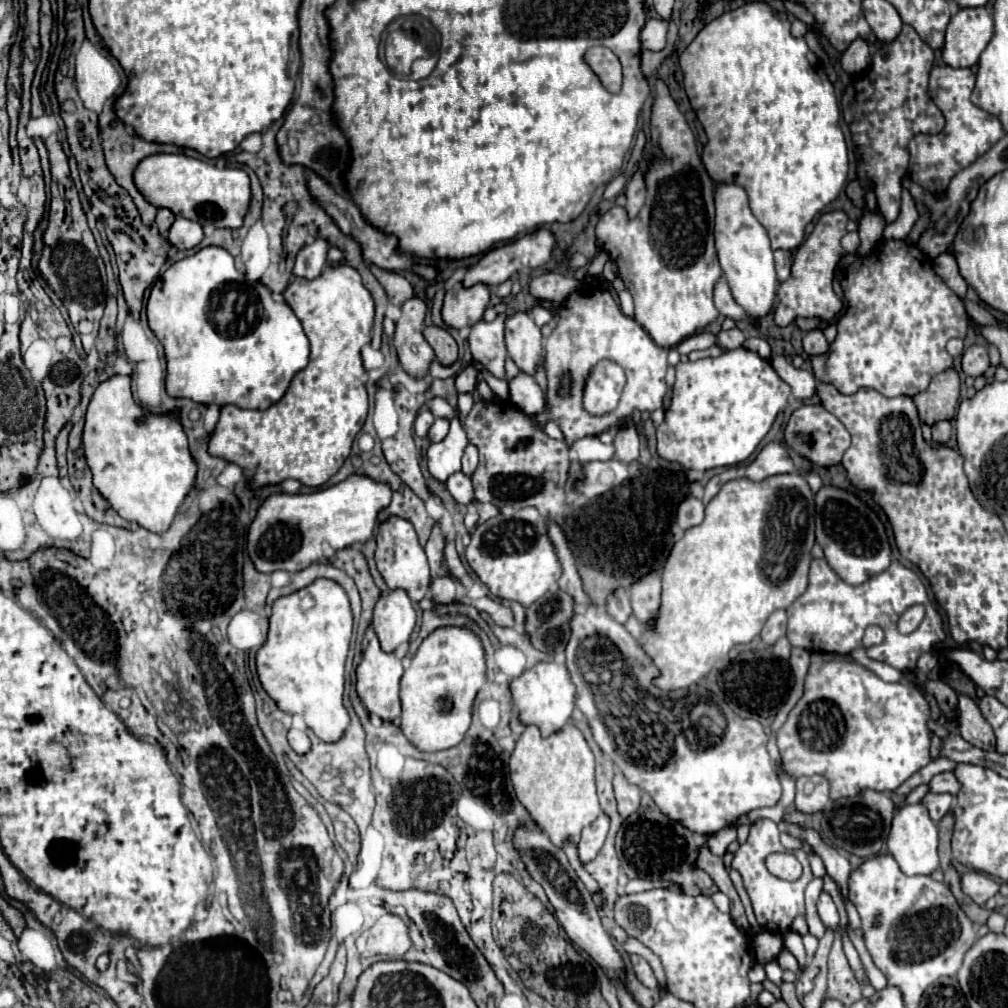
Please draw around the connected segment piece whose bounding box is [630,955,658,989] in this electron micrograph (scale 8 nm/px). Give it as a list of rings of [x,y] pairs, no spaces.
[[[630,955],[632,959],[632,967],[636,971],[636,977],[648,987],[648,989],[658,989],[658,981],[656,981],[656,975],[650,967],[650,963],[646,959],[642,959],[640,955]]]

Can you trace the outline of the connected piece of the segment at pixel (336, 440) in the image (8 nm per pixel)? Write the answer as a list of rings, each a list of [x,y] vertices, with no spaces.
[[[346,261],[336,267],[326,265],[318,279],[294,277],[284,291],[284,301],[292,307],[310,339],[308,367],[292,379],[286,395],[264,411],[224,405],[208,451],[244,469],[256,469],[252,487],[282,483],[284,479],[298,479],[308,487],[318,487],[342,467],[354,437],[366,421],[366,369],[360,351],[372,341],[376,307],[360,273]]]

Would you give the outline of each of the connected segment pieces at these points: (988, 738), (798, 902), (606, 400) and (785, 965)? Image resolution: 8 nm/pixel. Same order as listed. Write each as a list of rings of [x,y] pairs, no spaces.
[[[966,695],[958,697],[960,707],[960,735],[974,747],[994,751],[996,749],[996,735],[990,723],[982,717],[978,703]]]
[[[758,819],[752,823],[752,829],[750,829],[750,837],[744,845],[740,845],[740,849],[736,851],[736,857],[732,861],[732,869],[740,871],[742,879],[744,879],[744,887],[750,895],[750,901],[752,901],[752,907],[754,907],[754,913],[756,913],[756,921],[760,927],[764,927],[766,931],[772,931],[772,933],[782,933],[790,927],[790,923],[794,921],[796,915],[804,915],[804,889],[806,885],[810,883],[812,879],[812,873],[810,873],[810,865],[808,865],[808,859],[806,859],[806,853],[802,849],[796,849],[792,851],[796,855],[796,859],[802,863],[804,867],[804,873],[800,877],[800,881],[796,883],[788,883],[788,881],[782,881],[778,877],[774,877],[766,865],[764,865],[764,859],[772,853],[772,851],[786,851],[780,843],[780,831],[776,827],[774,821],[770,819]]]
[[[610,359],[598,361],[584,383],[584,409],[598,417],[614,411],[624,387],[624,379],[624,371],[618,367],[618,363]]]
[[[782,949],[782,951],[780,951],[780,955],[778,955],[778,965],[780,965],[782,969],[794,971],[794,973],[800,973],[800,971],[802,971],[800,965],[798,965],[798,961],[796,961],[796,957],[794,957],[788,949]]]

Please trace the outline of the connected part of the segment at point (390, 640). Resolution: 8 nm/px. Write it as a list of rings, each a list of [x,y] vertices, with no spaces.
[[[394,589],[382,595],[374,607],[374,631],[384,651],[396,651],[398,645],[410,639],[416,627],[416,611],[404,589]]]

